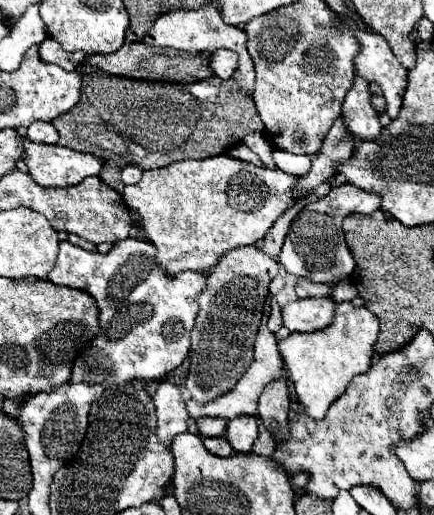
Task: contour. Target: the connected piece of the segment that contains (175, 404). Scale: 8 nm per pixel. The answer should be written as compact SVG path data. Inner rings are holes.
M163 381L153 395L153 403L157 409L157 437L165 447L169 447L173 435L187 431L187 409L181 389Z

